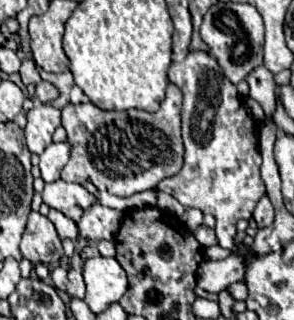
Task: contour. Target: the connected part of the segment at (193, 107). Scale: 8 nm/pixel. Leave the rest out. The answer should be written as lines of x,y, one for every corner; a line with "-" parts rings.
189,50
183,60
173,60
169,66
169,80
179,86
183,92
183,142
185,142
185,164
179,174
165,178
157,184
157,190
167,192
175,196
185,208
199,208
203,214
213,214
217,220
217,238
223,248
229,248
231,252
245,254
245,246
235,244
235,224
241,218
251,218
257,202
261,196
265,196
265,186
259,176
261,168
261,154
255,148
257,140
257,124
247,114
245,104
241,102
235,84
223,74
223,68
217,64
217,60
199,50

